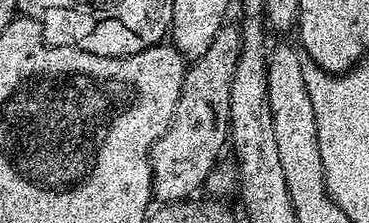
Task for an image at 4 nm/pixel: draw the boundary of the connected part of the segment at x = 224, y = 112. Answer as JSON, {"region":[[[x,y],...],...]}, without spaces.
{"region":[[[227,22],[212,38],[212,46],[207,52],[187,67],[186,77],[182,83],[182,93],[176,102],[174,117],[170,129],[152,146],[150,162],[154,165],[154,194],[158,202],[177,202],[193,197],[199,187],[205,185],[216,165],[222,147],[227,147],[230,134],[230,99],[232,98],[232,74],[236,74],[236,62],[242,49],[242,29],[237,23]]]}

